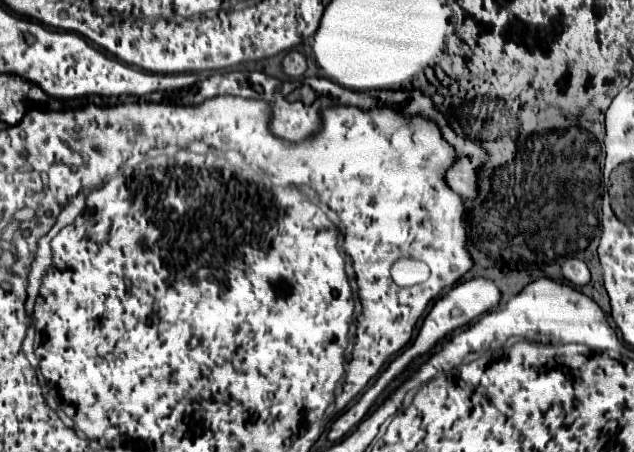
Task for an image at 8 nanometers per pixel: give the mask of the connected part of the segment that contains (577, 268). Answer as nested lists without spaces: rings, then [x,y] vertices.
[[[570,258],[562,264],[562,274],[566,280],[570,280],[576,286],[584,286],[590,282],[590,272],[586,268],[586,264],[578,258]]]

